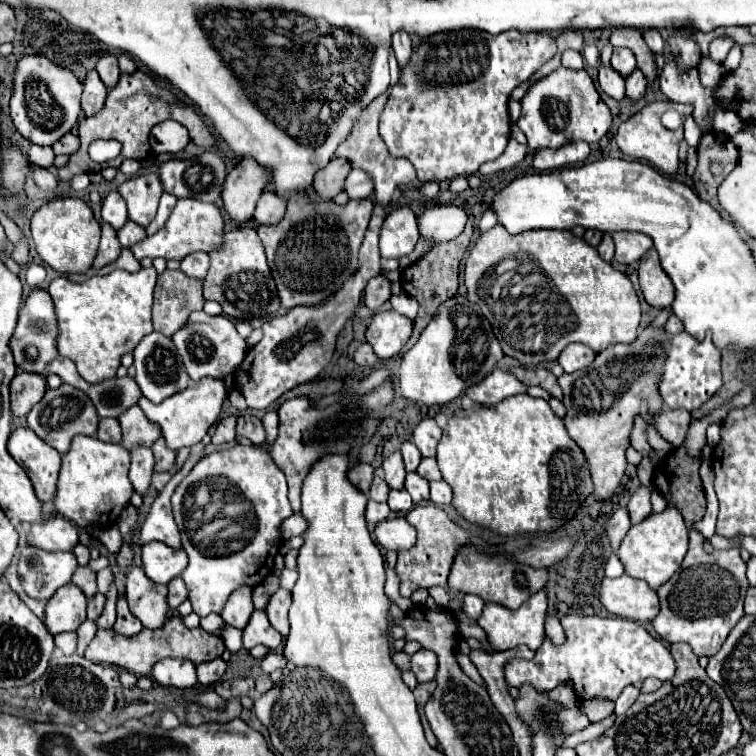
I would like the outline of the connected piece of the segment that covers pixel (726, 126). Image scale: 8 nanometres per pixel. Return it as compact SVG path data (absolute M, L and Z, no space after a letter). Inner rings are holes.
M719 106L717 112L715 112L715 116L713 116L713 128L717 132L723 132L727 136L733 136L735 132L739 132L743 128L743 120L739 118L737 112Z

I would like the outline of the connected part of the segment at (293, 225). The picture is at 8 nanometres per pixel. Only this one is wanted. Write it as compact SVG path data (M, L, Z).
M295 194L283 220L275 226L259 226L259 238L267 252L267 262L275 278L283 308L315 306L333 296L357 268L357 252L371 220L375 202L369 198L349 200L345 206L335 202L313 202Z

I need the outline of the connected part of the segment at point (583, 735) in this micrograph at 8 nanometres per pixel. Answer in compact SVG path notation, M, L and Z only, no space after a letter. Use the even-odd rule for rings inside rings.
M615 714L607 716L607 718L605 718L605 720L601 720L601 722L593 722L593 724L589 724L585 730L575 732L575 734L571 734L571 736L567 736L567 740L565 740L561 746L575 748L575 746L577 746L577 744L581 744L581 742L595 740L595 738L597 738L597 736L601 736L605 730L609 730L609 728L613 726L613 722L615 722Z

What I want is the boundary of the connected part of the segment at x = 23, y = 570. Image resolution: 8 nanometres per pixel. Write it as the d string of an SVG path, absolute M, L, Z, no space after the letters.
M27 544L19 558L19 578L27 596L47 602L61 586L71 582L77 570L73 552L43 552L41 548Z

